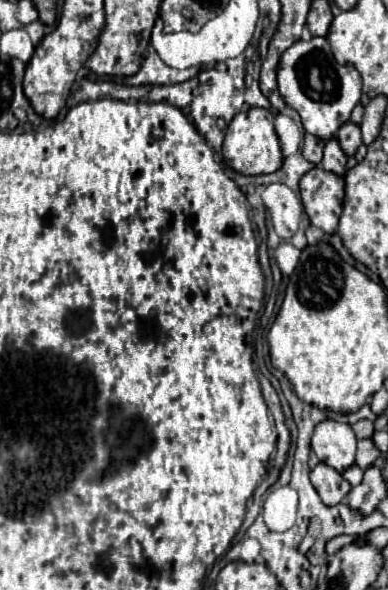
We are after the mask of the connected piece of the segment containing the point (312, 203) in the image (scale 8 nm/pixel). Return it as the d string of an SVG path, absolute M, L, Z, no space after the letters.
M315 166L309 174L303 174L301 182L301 200L305 212L313 226L333 234L339 224L339 216L343 212L345 198L345 180L333 172Z

